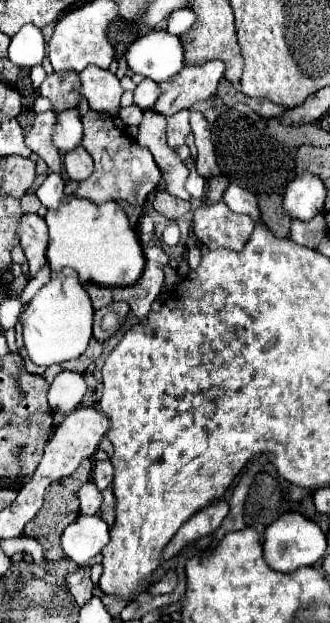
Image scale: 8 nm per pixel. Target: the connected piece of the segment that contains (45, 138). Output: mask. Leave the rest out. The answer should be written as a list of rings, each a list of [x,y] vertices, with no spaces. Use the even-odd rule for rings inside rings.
[[[53,111],[39,113],[35,117],[32,129],[26,133],[26,145],[38,153],[40,159],[44,159],[50,167],[50,171],[62,173],[62,155],[52,143],[52,123],[56,121],[56,114]]]

